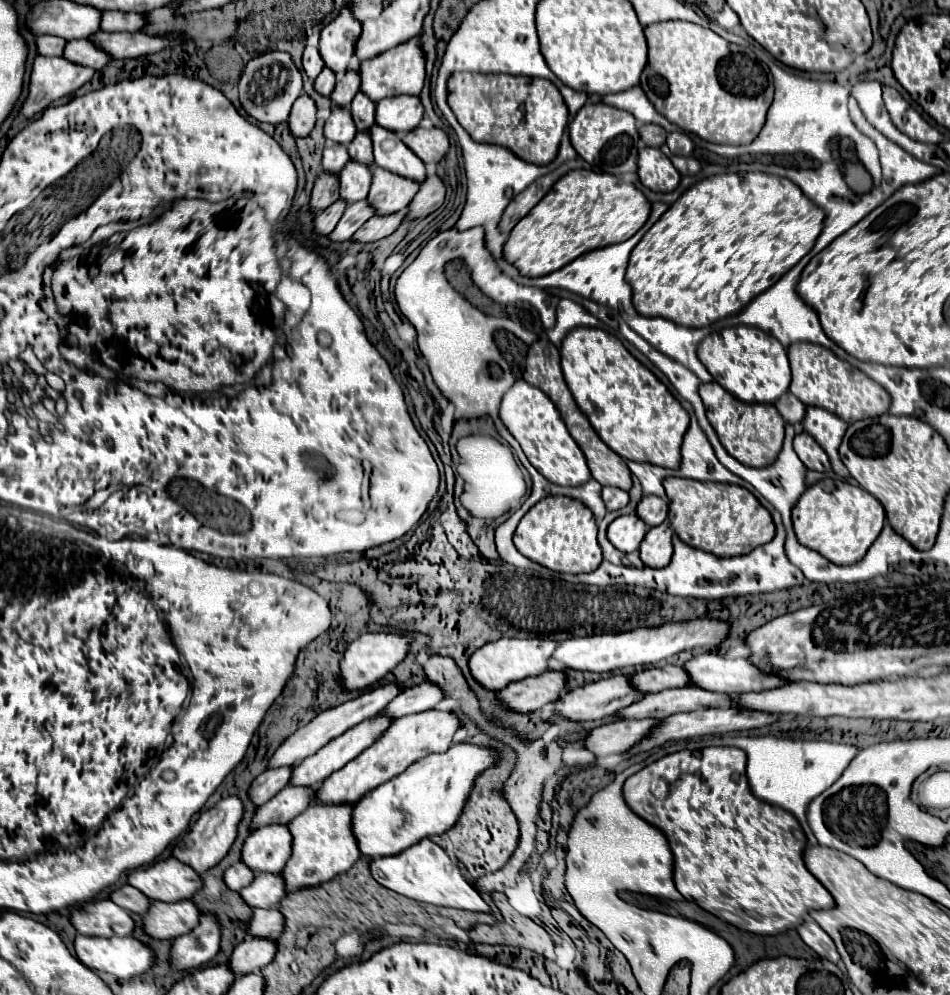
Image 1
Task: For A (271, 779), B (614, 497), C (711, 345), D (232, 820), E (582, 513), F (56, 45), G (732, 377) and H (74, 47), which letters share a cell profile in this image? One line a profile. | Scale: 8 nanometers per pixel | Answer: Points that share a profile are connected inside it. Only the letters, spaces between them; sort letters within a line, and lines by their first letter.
A
B
C G
D
E
F
H

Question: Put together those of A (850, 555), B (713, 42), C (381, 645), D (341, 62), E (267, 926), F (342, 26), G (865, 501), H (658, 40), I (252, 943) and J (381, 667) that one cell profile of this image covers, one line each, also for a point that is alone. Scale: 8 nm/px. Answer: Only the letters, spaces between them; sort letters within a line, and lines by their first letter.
A G
B H
C J
D F
E
I

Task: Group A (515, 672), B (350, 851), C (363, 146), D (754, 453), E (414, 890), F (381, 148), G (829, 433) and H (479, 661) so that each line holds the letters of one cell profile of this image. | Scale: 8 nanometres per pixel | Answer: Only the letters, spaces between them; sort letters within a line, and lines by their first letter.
A H
B
C
D
E
F
G

